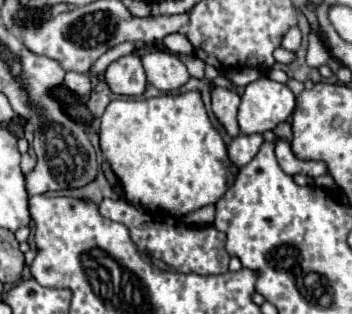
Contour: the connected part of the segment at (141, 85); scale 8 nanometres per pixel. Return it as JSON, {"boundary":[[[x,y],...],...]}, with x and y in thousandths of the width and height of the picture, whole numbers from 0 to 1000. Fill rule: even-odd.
{"boundary":[[[384,172],[344,178],[338,191],[315,197],[293,229],[293,255],[304,261],[315,293],[344,306],[395,306],[412,293],[418,274],[401,185]]]}

